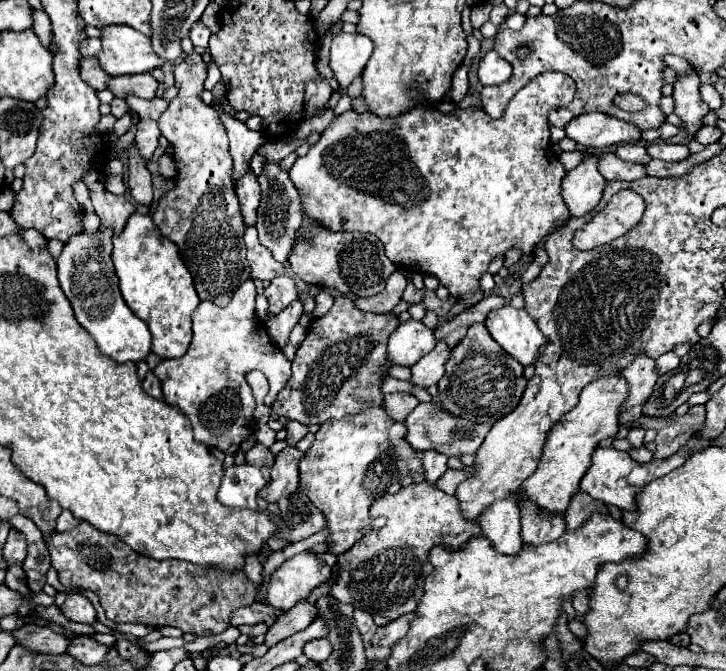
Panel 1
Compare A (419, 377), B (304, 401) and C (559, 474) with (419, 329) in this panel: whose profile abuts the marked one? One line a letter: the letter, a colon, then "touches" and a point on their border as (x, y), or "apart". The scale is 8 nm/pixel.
A: touches (425, 355)
B: touches (387, 344)
C: apart

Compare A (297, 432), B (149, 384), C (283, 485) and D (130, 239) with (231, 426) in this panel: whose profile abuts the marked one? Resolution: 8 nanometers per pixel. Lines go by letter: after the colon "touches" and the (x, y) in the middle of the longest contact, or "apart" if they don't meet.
A: apart
B: touches (160, 384)
C: apart
D: touches (191, 337)

